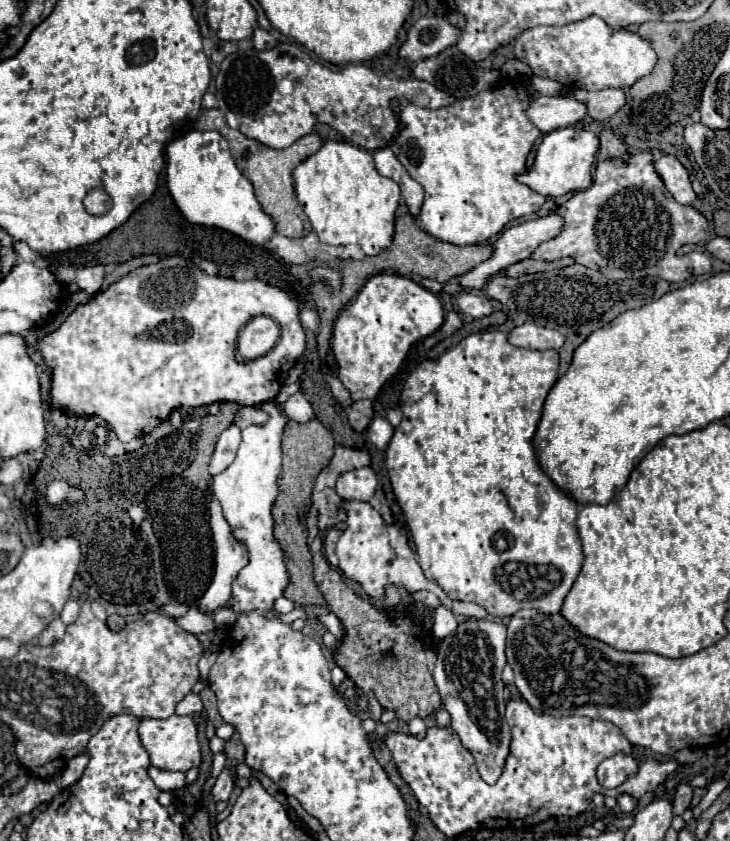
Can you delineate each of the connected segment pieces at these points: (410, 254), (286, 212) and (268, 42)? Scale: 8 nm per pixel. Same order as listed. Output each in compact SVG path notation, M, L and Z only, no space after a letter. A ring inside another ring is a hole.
M401 203L397 209L397 217L395 217L395 233L393 233L393 243L383 249L383 253L375 255L375 257L365 257L361 261L355 259L347 259L341 261L341 277L343 277L343 285L337 291L333 291L331 287L319 287L317 291L313 291L313 301L315 305L319 305L319 333L317 333L317 349L319 349L319 357L325 359L329 353L329 339L331 339L331 331L333 331L333 323L339 315L339 311L355 297L357 289L363 287L363 283L377 273L399 273L399 275L421 275L421 277L429 277L429 279L437 279L437 281L447 281L449 277L457 277L463 275L467 271L471 271L475 265L479 265L481 261L491 257L491 247L489 245L469 245L469 247L457 247L457 245L447 245L443 241L435 241L427 231L423 231L415 219L409 215L409 209ZM437 245L437 259L427 255L427 249L435 249Z
M209 109L209 111L203 111L197 119L197 129L199 131L217 131L221 133L227 141L229 141L229 149L231 149L231 155L239 167L239 171L253 183L255 187L255 195L257 195L257 201L261 203L263 211L275 221L275 233L283 235L283 237L305 237L309 231L311 231L311 223L307 219L307 215L303 213L299 201L297 201L297 195L295 195L295 187L293 187L293 169L305 159L309 157L311 153L315 153L323 139L317 135L317 133L309 133L305 137L301 137L299 141L295 141L293 145L285 147L285 149L271 149L271 147L265 147L261 145L259 141L253 141L253 139L247 139L243 137L237 129L231 129L223 117L223 111L221 109Z
M255 29L255 35L253 35L253 47L257 51L267 51L267 49L273 49L277 45L277 39L273 35L269 35L267 31L263 29Z

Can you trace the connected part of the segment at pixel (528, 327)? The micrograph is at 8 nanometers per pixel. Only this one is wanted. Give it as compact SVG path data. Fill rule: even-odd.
M523 323L511 329L509 341L511 345L525 347L525 349L561 349L561 345L565 343L565 337L559 331L549 327Z

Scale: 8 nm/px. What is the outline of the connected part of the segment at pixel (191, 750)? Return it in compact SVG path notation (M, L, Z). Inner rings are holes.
M167 717L167 719L143 719L139 723L139 739L143 749L149 753L151 765L163 771L189 771L201 765L197 727L191 717Z

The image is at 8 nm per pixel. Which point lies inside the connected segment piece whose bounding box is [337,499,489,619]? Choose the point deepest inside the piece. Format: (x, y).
(373, 553)

